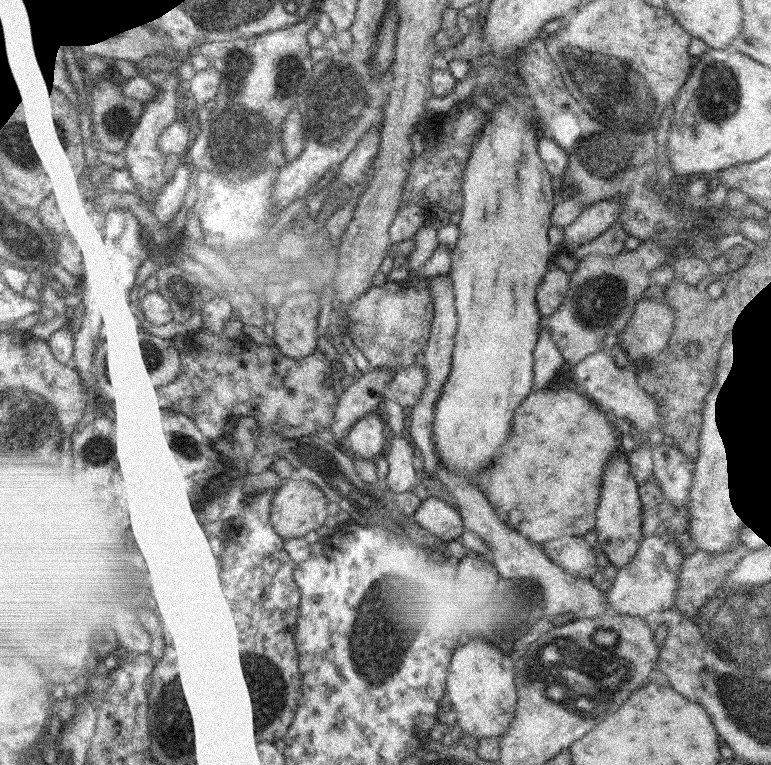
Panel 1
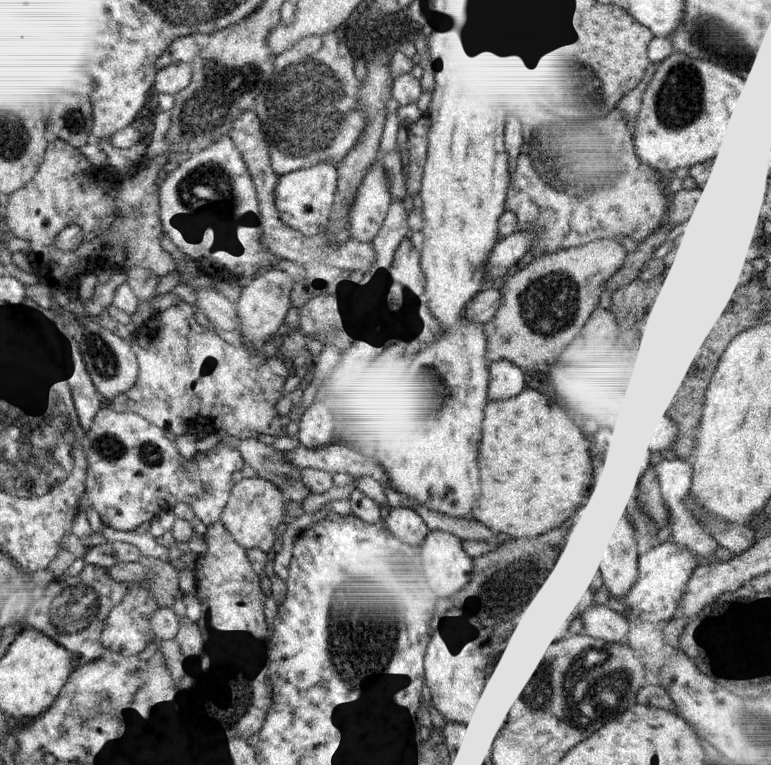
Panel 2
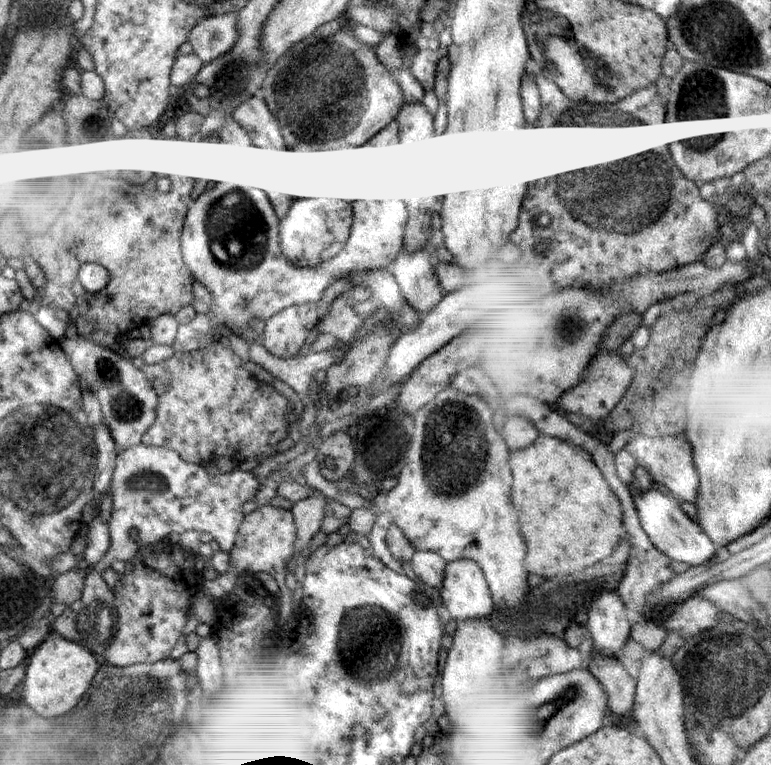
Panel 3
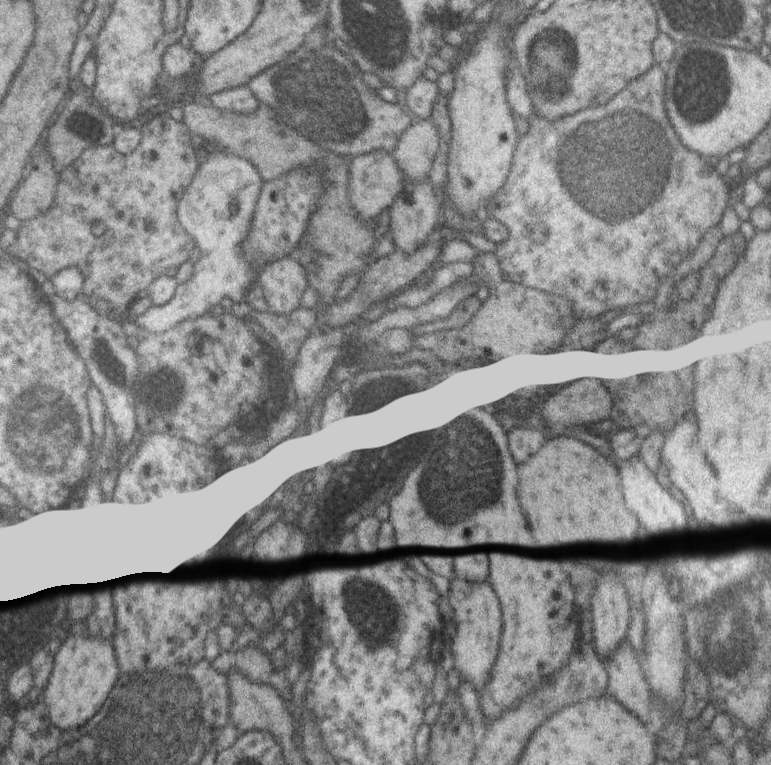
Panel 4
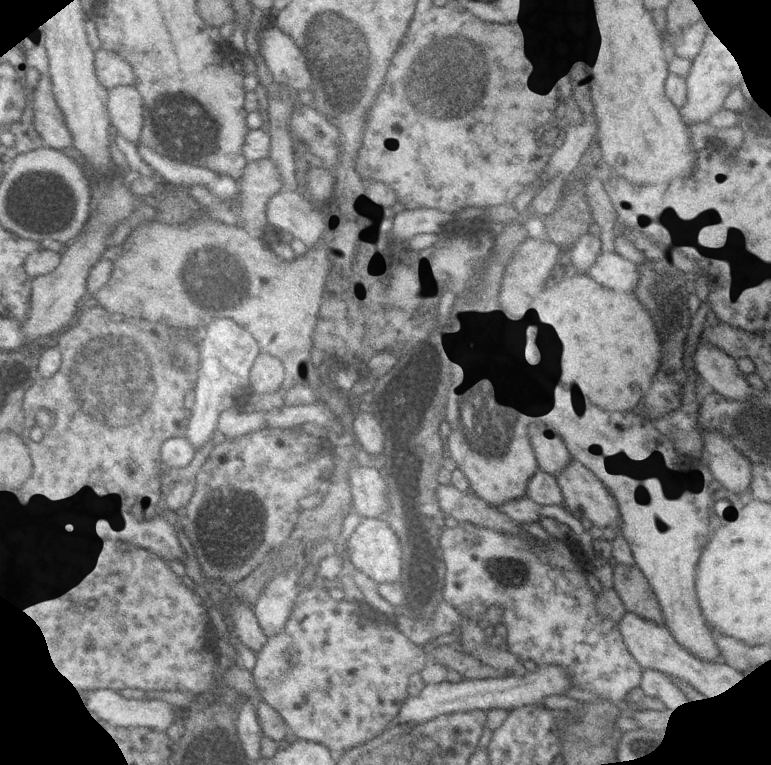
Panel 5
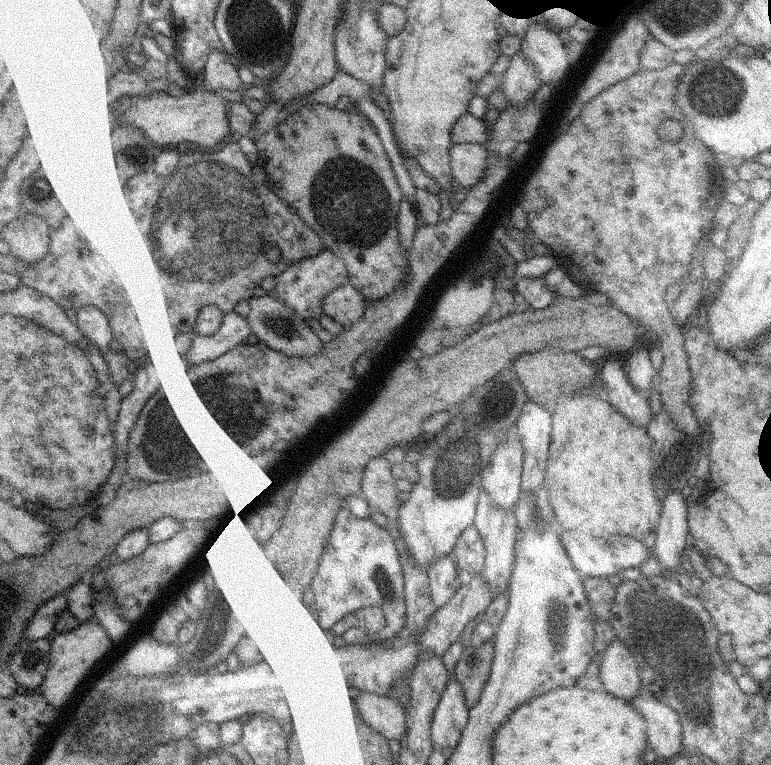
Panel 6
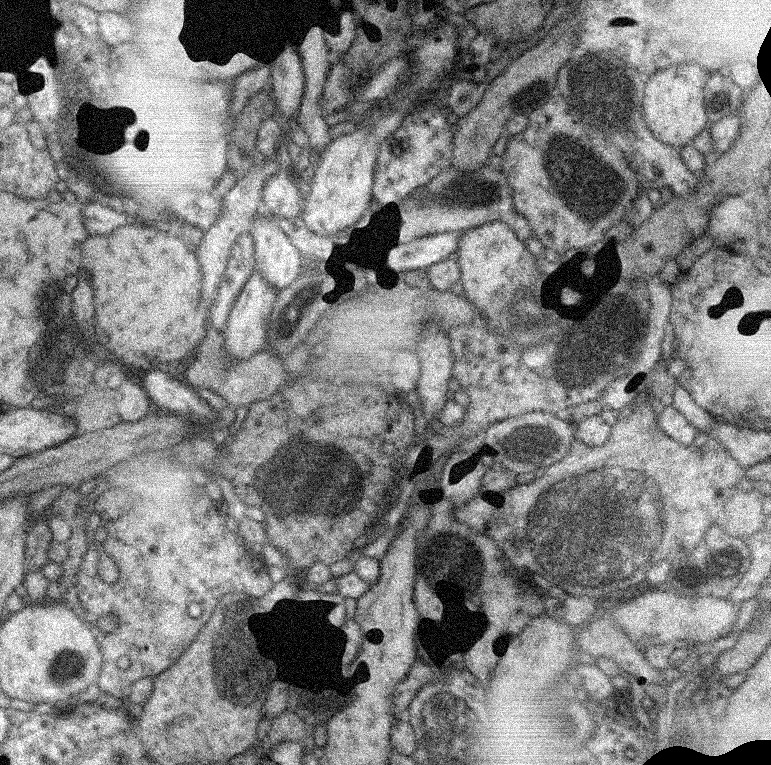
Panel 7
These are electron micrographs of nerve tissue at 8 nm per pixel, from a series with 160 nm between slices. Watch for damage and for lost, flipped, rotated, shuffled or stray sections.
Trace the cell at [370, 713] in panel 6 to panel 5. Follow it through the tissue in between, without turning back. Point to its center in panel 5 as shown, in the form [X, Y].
[435, 700]

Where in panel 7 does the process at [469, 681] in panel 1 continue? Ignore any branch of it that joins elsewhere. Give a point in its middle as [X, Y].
[276, 258]

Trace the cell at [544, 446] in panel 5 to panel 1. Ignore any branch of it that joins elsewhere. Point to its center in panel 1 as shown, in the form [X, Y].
[475, 580]

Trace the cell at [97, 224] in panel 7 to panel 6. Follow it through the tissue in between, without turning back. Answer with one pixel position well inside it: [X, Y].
[591, 557]

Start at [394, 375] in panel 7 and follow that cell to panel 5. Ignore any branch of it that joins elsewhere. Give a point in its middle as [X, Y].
[367, 430]

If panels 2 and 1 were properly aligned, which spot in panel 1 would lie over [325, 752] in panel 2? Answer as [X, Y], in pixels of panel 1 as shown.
[349, 748]

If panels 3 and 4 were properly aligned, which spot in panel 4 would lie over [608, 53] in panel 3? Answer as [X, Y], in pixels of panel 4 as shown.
[603, 50]

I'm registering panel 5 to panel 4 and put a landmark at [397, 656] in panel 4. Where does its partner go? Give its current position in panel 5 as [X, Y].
[561, 595]

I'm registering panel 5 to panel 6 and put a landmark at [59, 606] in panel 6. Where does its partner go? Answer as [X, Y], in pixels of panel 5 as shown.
[248, 745]

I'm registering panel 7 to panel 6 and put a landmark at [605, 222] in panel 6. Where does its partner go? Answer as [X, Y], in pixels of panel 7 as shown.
[174, 530]

